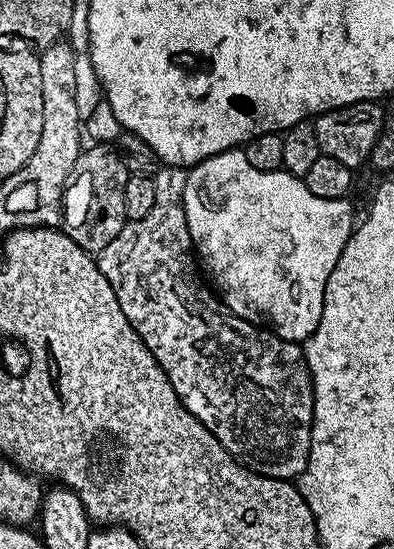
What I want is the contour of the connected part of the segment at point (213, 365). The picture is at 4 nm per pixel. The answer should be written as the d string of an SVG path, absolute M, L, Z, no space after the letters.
M166 165L160 166L158 169L160 171L154 172L153 175L157 185L157 201L153 201L153 209L149 209L149 213L145 213L145 217L132 219L126 223L121 229L121 233L117 233L117 237L113 237L113 241L109 241L109 245L105 245L105 249L98 252L97 262L101 273L111 282L111 288L115 291L115 296L125 317L129 317L133 329L139 334L145 346L151 350L164 373L167 374L167 380L173 385L173 389L179 400L185 405L185 409L189 409L189 413L193 413L193 417L197 417L197 421L201 421L201 425L205 425L205 429L209 429L209 433L213 433L213 437L217 437L217 441L221 441L223 450L235 456L240 463L251 468L252 471L256 471L260 477L266 477L271 481L276 481L275 479L298 480L299 476L307 470L309 461L313 401L315 400L311 388L311 370L307 368L304 348L298 343L290 343L277 337L270 329L264 329L262 326L237 317L224 305L222 298L213 293L210 286L203 287L204 280L201 278L201 271L197 266L197 256L191 245L189 229L185 221L185 209L183 208L183 190L187 180L187 171L181 167Z

